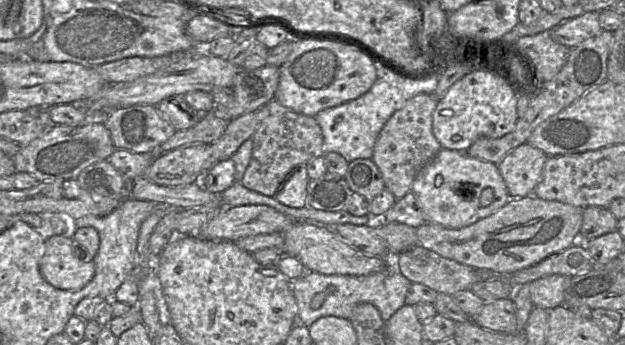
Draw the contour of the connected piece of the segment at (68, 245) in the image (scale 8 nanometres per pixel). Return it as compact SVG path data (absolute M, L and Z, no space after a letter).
M52 235L45 240L40 272L55 288L79 290L94 277L95 264L93 261L84 262L76 256L72 238Z

